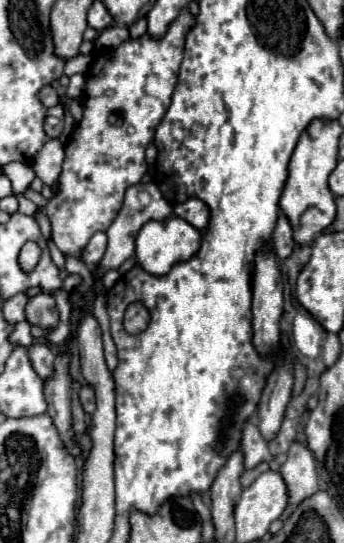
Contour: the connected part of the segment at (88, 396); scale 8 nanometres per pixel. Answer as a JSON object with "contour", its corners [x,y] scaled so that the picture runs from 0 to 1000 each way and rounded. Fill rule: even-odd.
{"contour":[[[241,709],[241,716],[235,716],[235,746],[241,746],[241,753],[253,757],[253,761],[270,761],[276,757],[276,720],[270,720],[270,713],[265,709]]]}

